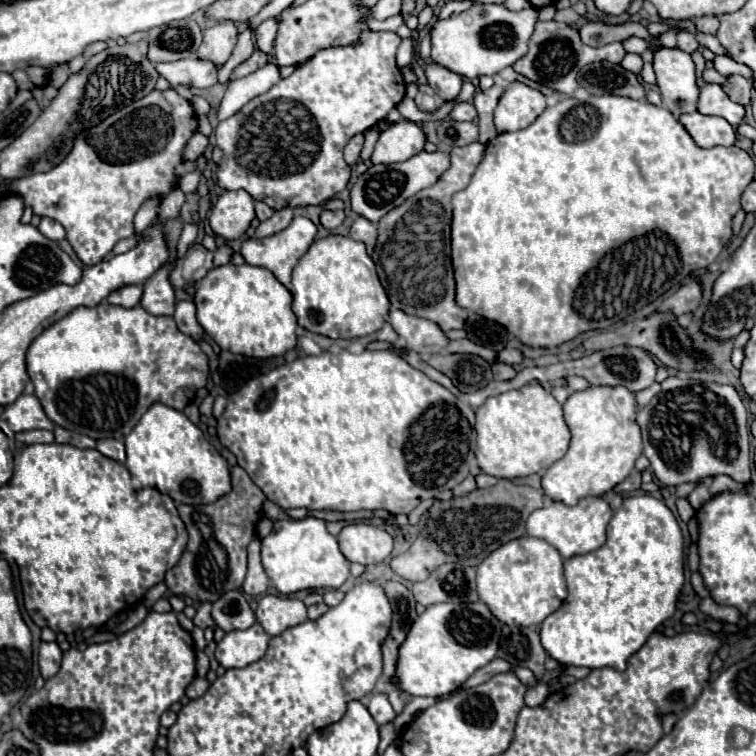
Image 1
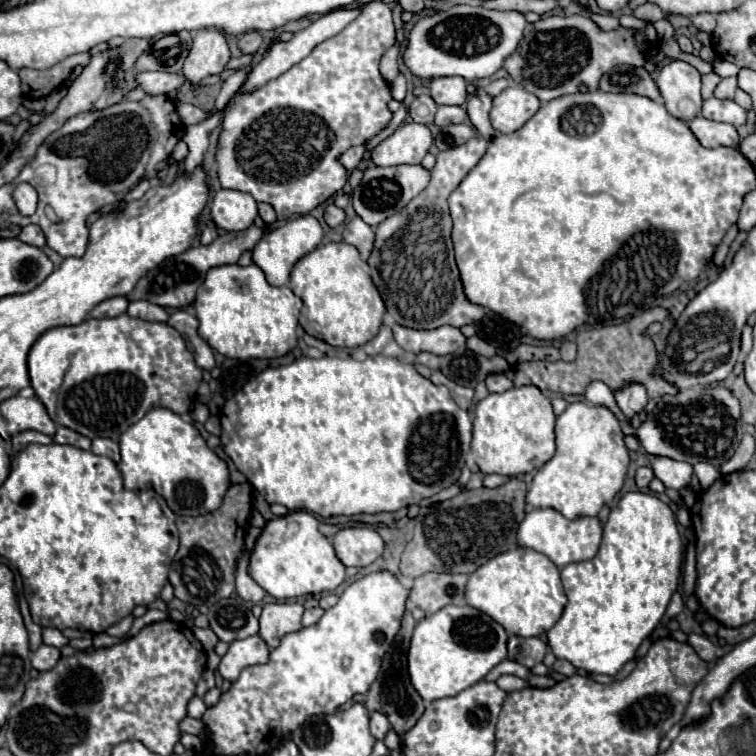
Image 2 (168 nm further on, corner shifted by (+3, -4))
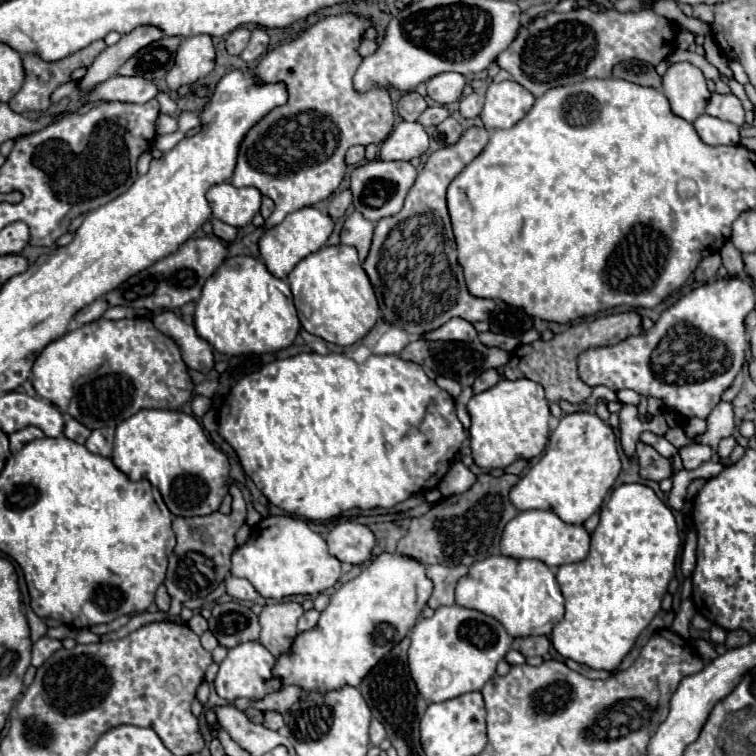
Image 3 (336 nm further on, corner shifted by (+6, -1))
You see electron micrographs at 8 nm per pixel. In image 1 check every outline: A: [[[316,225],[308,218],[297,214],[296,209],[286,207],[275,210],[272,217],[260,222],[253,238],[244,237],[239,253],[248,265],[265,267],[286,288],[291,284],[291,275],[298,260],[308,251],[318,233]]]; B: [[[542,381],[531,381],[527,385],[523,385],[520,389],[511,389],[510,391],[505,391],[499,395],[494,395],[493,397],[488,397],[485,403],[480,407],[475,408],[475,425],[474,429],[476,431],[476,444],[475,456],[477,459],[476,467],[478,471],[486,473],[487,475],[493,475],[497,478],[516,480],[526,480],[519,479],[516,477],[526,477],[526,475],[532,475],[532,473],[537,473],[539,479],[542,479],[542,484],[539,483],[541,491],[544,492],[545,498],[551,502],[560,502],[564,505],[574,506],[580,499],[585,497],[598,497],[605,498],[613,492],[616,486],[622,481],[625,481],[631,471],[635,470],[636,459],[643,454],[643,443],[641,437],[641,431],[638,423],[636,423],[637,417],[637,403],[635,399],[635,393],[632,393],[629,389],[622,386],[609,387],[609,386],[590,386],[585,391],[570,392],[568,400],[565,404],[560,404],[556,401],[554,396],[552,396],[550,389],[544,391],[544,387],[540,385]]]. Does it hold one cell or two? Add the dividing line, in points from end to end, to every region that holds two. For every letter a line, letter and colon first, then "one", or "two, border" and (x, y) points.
A: two, border (297, 214), (281, 230), (266, 237), (253, 238)
B: two, border (563, 404), (562, 416), (570, 436), (567, 450), (538, 475)

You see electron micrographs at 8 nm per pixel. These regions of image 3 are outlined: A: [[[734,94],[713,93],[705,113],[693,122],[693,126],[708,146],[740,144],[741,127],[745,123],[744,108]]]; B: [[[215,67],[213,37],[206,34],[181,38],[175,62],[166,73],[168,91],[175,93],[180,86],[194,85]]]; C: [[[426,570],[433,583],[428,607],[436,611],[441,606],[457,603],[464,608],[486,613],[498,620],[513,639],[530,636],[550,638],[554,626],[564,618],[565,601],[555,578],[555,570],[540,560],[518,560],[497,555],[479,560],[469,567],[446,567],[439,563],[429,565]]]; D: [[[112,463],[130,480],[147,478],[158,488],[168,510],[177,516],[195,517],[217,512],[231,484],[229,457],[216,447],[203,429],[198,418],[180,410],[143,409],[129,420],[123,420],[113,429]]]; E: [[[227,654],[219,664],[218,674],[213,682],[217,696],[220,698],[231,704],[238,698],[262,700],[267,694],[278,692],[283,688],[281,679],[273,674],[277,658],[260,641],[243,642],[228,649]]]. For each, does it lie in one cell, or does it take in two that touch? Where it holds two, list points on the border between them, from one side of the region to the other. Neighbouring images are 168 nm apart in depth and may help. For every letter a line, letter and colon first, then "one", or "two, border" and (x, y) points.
A: two, border (705, 113), (725, 121), (730, 121), (740, 127)
B: one
C: two, border (469, 567), (468, 571), (455, 585), (455, 602)
D: one
E: one

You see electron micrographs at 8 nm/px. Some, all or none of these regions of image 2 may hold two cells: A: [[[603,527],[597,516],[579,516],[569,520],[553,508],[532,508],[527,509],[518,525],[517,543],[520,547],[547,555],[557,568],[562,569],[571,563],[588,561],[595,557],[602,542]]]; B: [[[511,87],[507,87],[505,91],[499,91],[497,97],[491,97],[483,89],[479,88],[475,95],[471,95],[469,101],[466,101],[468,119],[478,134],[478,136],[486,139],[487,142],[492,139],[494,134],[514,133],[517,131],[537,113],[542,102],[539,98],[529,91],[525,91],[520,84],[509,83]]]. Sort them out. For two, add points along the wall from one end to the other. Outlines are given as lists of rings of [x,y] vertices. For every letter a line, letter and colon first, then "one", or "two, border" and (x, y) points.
A: one
B: two, border (492, 97), (489, 120), (490, 125), (497, 132)

